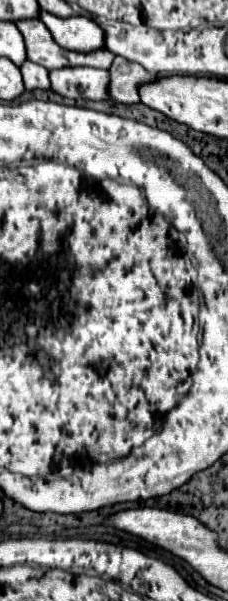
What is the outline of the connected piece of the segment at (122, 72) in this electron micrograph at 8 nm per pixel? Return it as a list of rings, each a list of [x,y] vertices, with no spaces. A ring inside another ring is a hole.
[[[117,56],[111,66],[111,86],[109,94],[115,102],[121,104],[137,104],[139,102],[139,88],[143,84],[155,82],[155,76],[143,70],[143,66]]]

